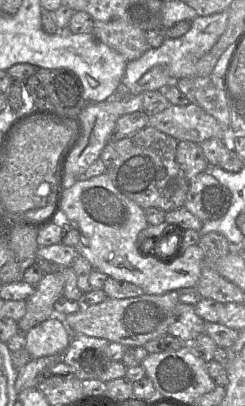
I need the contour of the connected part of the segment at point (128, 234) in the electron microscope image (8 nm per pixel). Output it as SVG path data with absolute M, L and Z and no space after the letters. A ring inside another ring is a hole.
M106 173L92 177L88 180L70 181L66 189L60 209L61 220L65 218L80 232L80 242L75 247L77 253L84 257L97 270L108 277L120 281L130 282L141 287L144 294L163 295L170 291L196 287L202 268L203 251L198 244L187 247L175 258L162 257L155 250L151 254L140 254L137 240L140 232L149 224L146 220L145 210L123 195L112 183Z

